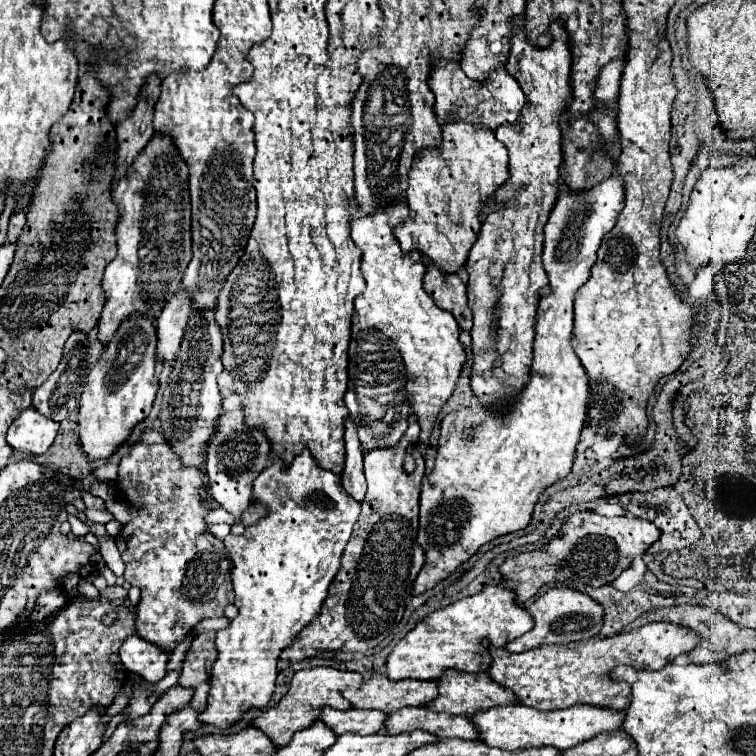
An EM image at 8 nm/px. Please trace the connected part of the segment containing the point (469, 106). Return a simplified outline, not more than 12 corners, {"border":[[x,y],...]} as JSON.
{"border":[[432,55],[438,123],[448,113],[492,129],[514,123],[526,97],[506,65],[484,81]]}

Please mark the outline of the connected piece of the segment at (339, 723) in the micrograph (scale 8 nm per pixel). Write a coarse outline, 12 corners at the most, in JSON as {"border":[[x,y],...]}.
{"border":[[324,707],[320,721],[336,735],[372,735],[384,727],[382,711]]}

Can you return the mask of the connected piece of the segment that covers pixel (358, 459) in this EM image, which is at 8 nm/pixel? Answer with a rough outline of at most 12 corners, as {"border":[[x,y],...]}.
{"border":[[346,421],[342,485],[354,499],[366,495],[362,447]]}

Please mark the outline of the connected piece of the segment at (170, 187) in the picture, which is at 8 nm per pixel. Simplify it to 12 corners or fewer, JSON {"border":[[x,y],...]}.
{"border":[[156,133],[112,191],[98,339],[158,317],[192,259],[188,163]]}

